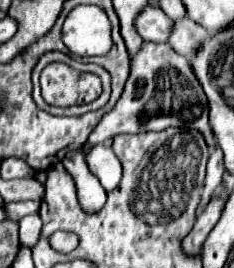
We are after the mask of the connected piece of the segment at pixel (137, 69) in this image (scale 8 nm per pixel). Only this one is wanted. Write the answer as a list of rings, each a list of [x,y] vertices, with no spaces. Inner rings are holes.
[[[143,43],[141,51],[131,59],[131,75],[125,83],[125,91],[117,105],[103,115],[99,125],[89,135],[91,145],[99,145],[107,139],[113,139],[117,133],[141,133],[141,131],[163,131],[167,127],[191,127],[203,133],[207,145],[215,147],[215,137],[209,127],[209,111],[207,111],[207,97],[203,95],[203,87],[199,87],[199,81],[195,79],[195,73],[191,71],[191,61],[179,53],[171,45],[157,45],[157,43]]]

